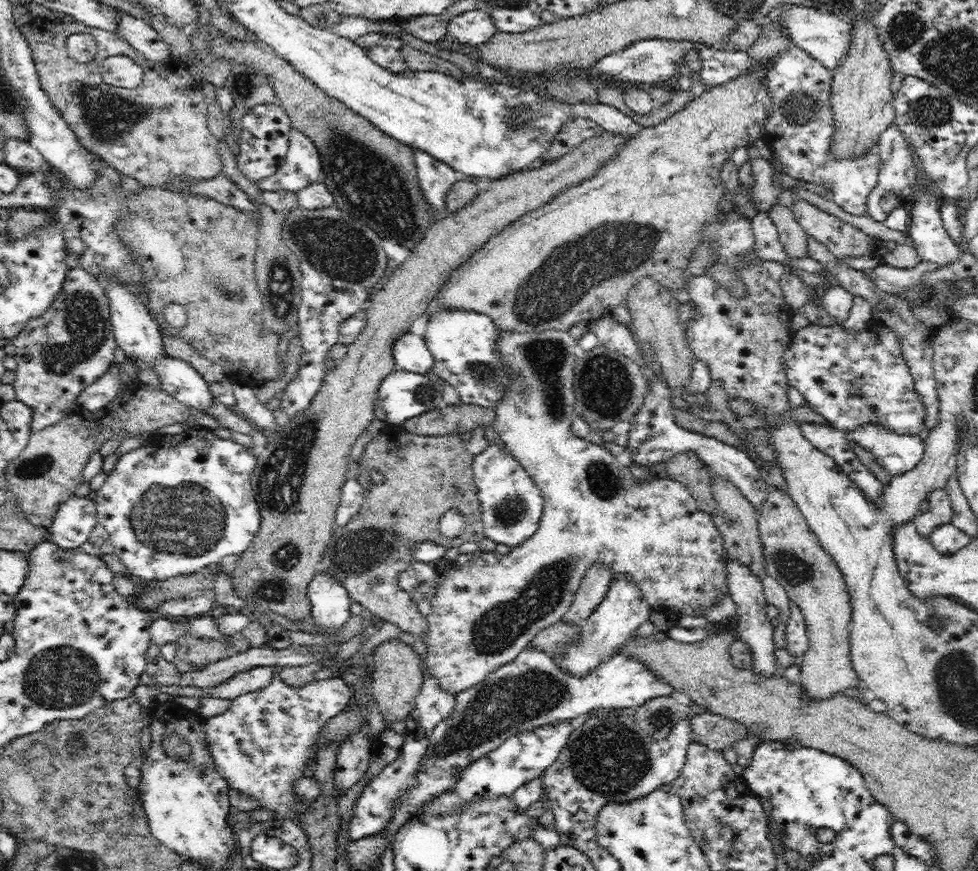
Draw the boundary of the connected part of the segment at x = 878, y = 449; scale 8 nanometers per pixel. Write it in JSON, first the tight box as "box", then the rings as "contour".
{"box":[849,422,925,476],"contour":[[[873,422],[854,428],[849,435],[852,441],[872,453],[892,476],[908,472],[925,454],[922,437],[898,435]]]}

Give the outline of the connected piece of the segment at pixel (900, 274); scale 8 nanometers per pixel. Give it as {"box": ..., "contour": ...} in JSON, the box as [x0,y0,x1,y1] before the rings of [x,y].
{"box":[866,260,938,295],"contour":[[[921,260],[920,264],[917,264],[914,268],[896,268],[881,263],[873,269],[866,270],[866,273],[870,275],[870,279],[872,279],[876,288],[885,293],[897,295],[902,290],[919,286],[919,276],[923,277],[926,272],[936,268],[938,268],[937,264]]]}

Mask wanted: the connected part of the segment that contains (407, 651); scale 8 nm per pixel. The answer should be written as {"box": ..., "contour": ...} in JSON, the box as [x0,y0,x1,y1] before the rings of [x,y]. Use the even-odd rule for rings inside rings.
{"box":[369,638,425,729],"contour":[[[398,638],[380,643],[373,648],[370,657],[372,658],[372,674],[369,679],[371,690],[380,707],[380,712],[386,720],[386,728],[390,729],[394,722],[404,721],[414,708],[416,696],[418,696],[425,679],[423,676],[424,665],[417,653],[412,650],[412,646]]]}

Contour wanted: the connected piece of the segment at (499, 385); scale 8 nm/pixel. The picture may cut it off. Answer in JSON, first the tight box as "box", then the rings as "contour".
{"box":[424,300,521,408],"contour":[[[432,300],[428,310],[432,311],[426,327],[424,340],[435,359],[434,372],[451,384],[460,396],[461,402],[484,408],[496,408],[502,400],[502,392],[512,383],[520,383],[521,375],[498,355],[501,329],[487,315],[466,310],[444,309]]]}

